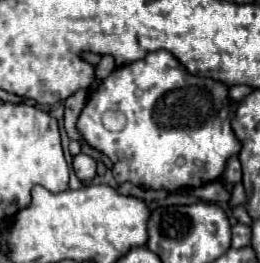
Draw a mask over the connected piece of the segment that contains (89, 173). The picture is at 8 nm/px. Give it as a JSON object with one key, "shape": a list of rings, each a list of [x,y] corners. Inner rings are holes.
{"shape":[[[79,154],[79,156],[73,158],[73,170],[83,184],[87,184],[89,180],[95,178],[95,166],[97,166],[95,160],[87,154]]]}

